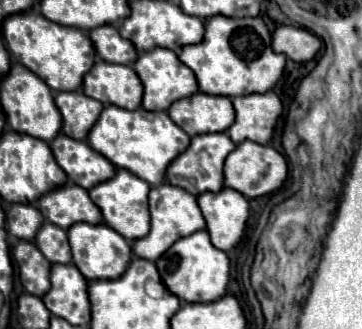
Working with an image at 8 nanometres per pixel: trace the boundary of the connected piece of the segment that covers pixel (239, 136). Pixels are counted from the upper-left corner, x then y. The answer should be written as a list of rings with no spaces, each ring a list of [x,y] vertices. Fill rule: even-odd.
[[[269,90],[265,94],[247,94],[231,98],[237,118],[227,130],[229,138],[239,144],[251,140],[257,144],[269,144],[277,118],[283,112],[279,96]]]

